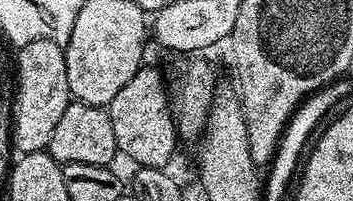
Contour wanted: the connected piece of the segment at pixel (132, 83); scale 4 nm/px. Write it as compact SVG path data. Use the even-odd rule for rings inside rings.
M140 67L137 75L113 95L109 106L113 123L115 148L120 154L127 153L136 166L144 169L162 169L170 166L175 153L175 120L171 114L171 98L167 96L167 83L164 74L155 69Z

